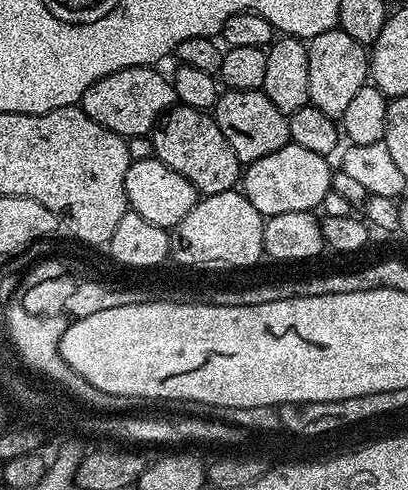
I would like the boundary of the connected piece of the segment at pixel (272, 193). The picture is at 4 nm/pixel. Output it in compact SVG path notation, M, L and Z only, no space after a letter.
M290 142L286 143L277 153L269 153L257 161L246 164L241 175L241 194L257 209L264 217L280 215L281 213L297 213L298 211L314 212L322 208L323 198L331 193L332 164L329 165L328 156L318 155L309 149L301 149L301 145Z

